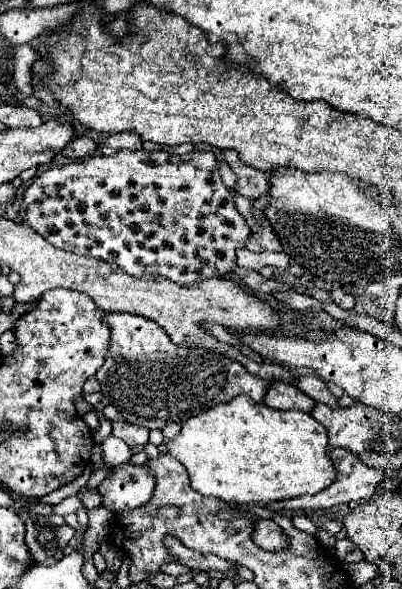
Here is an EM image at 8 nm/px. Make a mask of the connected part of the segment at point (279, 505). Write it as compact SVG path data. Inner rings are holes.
M331 448L329 450L329 458L337 470L337 478L335 484L327 486L323 492L317 492L313 496L299 496L295 500L283 500L283 502L275 502L275 504L267 504L267 508L273 508L275 512L281 510L317 510L317 508L331 508L337 504L345 504L345 502L359 502L359 500L369 500L373 496L373 492L377 490L377 486L383 482L385 478L385 470L379 468L369 468L363 462L357 460L355 454L347 452L345 448Z

